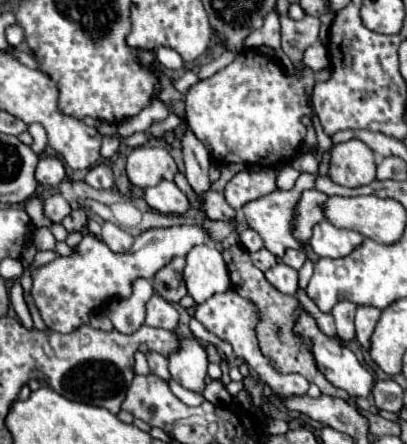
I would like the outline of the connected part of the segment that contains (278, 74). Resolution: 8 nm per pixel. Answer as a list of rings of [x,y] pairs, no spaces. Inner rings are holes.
[[[240,52],[232,64],[216,72],[212,78],[200,80],[196,86],[188,88],[184,100],[186,124],[196,134],[196,138],[208,148],[210,156],[218,164],[288,164],[306,136],[306,126],[302,124],[302,118],[312,114],[312,110],[306,106],[306,96],[312,92],[312,86],[314,72],[310,68],[304,74],[296,72],[294,76],[290,76],[276,60],[270,60],[256,52],[248,52],[244,58],[244,52]]]

